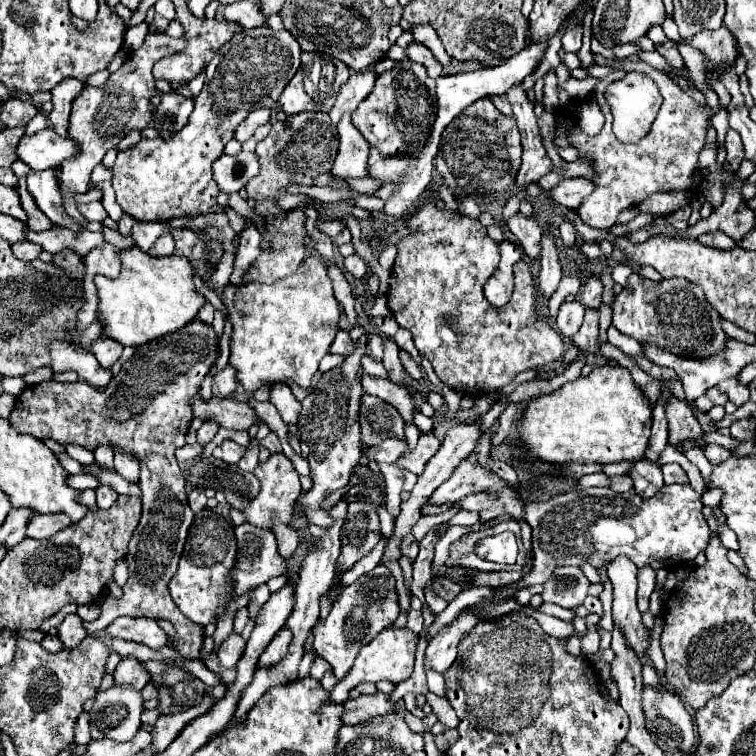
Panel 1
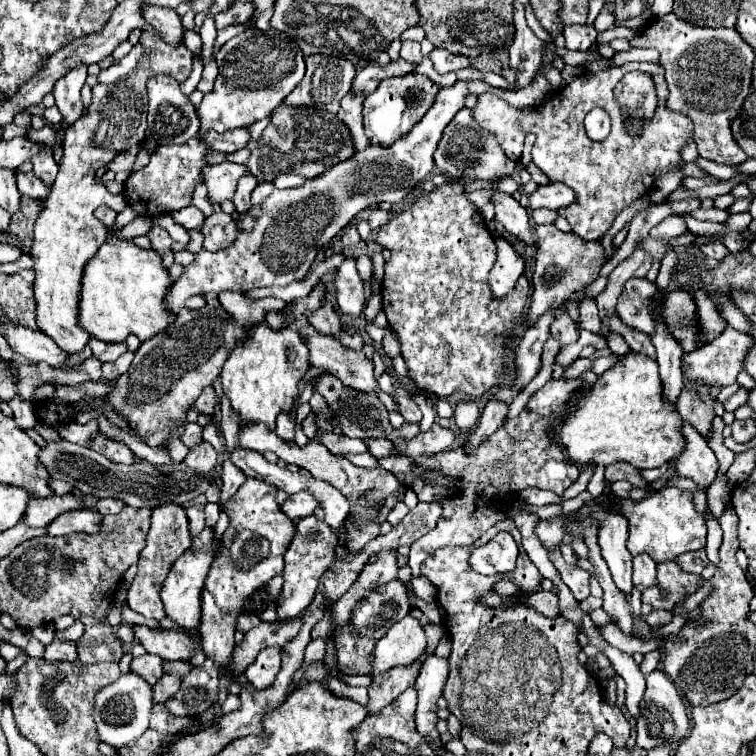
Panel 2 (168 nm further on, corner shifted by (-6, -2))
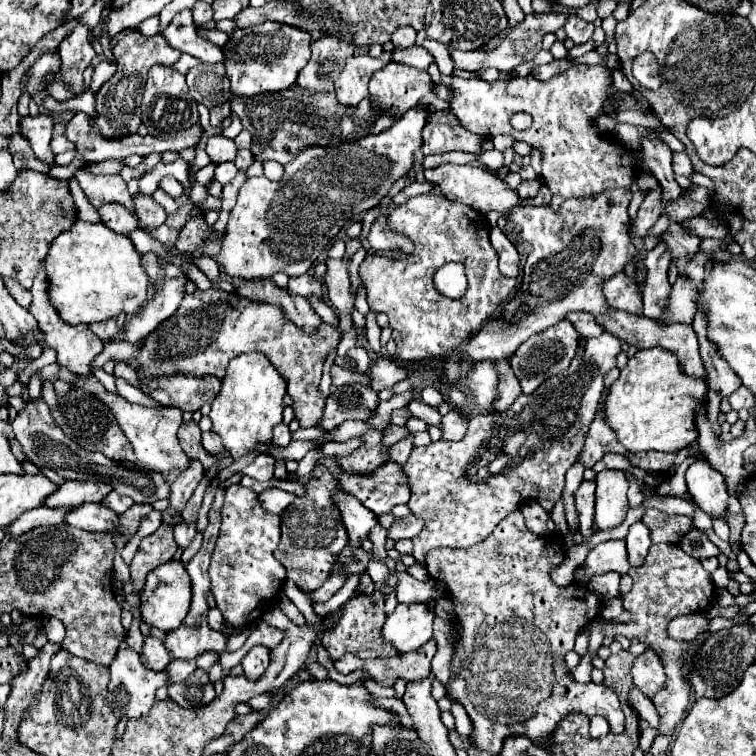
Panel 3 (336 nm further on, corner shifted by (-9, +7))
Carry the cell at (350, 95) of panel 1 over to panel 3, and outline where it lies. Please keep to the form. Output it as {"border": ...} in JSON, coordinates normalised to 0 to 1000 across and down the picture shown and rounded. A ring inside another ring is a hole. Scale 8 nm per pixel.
{"border":[[[541,62],[541,65],[522,65],[520,67],[520,81],[522,83],[533,83],[541,89],[552,89],[552,91],[565,91],[567,83],[573,81],[573,73],[562,65],[562,62]],[[560,83],[560,86],[557,86]]]}

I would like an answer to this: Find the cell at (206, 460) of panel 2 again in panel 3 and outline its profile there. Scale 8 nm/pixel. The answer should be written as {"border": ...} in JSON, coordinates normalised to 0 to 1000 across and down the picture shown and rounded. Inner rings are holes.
{"border":[[[253,610],[250,618],[247,618],[247,623],[242,623],[231,634],[231,639],[226,642],[226,655],[224,655],[226,671],[221,676],[216,676],[216,692],[231,694],[231,689],[229,689],[226,681],[231,676],[239,676],[247,668],[247,663],[253,660],[253,655],[255,655],[258,644],[263,642],[266,634],[269,634],[269,615],[263,610]]]}

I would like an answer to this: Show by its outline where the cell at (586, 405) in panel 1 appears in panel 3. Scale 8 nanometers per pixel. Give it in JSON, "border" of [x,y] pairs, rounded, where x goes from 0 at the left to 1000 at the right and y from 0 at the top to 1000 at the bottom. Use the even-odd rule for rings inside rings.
{"border":[[[864,459],[845,462],[821,488],[821,499],[803,517],[798,549],[829,597],[896,599],[922,581],[917,552],[930,530],[935,530],[935,509],[901,493],[890,467]]]}

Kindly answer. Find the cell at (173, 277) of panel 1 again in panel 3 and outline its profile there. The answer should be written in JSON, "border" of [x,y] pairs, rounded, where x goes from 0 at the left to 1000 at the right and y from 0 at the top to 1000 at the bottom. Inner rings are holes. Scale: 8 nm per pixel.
{"border":[[[107,290],[91,306],[83,306],[78,313],[70,316],[65,337],[62,337],[62,364],[67,369],[65,393],[73,409],[78,411],[81,422],[91,430],[118,430],[131,425],[155,422],[157,414],[179,417],[184,414],[187,403],[194,398],[197,390],[197,366],[187,348],[189,335],[184,335],[176,319],[168,311],[155,311],[152,306],[142,303],[136,295],[112,295]]]}

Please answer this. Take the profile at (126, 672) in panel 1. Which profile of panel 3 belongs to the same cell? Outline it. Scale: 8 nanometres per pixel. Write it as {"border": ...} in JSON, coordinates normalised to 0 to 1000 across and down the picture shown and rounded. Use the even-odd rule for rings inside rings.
{"border":[[[202,843],[192,845],[189,869],[192,869],[194,882],[202,885],[202,888],[216,888],[221,882],[221,877],[229,872],[229,866],[218,858],[216,848],[213,845],[202,845]]]}

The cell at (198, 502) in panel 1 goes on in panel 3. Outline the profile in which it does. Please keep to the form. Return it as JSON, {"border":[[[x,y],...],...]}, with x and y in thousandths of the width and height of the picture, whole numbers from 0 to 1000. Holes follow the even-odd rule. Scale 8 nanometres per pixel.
{"border":[[[237,692],[231,694],[231,716],[237,724],[250,724],[253,713],[258,710],[258,700],[261,700],[261,692]]]}

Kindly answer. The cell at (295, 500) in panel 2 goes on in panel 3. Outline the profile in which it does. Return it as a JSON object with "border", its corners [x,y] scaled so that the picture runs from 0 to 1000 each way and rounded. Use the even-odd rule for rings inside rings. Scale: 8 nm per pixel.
{"border":[[[351,647],[348,652],[343,652],[343,663],[356,679],[372,681],[374,673],[380,673],[385,663],[390,663],[390,652],[380,652],[374,647]]]}

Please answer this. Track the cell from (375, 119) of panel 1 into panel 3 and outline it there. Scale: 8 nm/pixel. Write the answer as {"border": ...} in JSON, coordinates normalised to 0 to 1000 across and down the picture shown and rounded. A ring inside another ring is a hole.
{"border":[[[512,83],[507,91],[493,97],[488,120],[496,144],[528,157],[573,120],[573,107],[565,94],[530,83]]]}

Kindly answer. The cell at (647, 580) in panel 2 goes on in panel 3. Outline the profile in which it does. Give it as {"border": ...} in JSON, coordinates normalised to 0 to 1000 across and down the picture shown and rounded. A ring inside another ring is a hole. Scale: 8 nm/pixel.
{"border":[[[840,692],[832,697],[832,708],[827,716],[829,716],[829,729],[832,729],[832,745],[843,753],[845,747],[851,747],[861,724],[858,700],[851,692]]]}

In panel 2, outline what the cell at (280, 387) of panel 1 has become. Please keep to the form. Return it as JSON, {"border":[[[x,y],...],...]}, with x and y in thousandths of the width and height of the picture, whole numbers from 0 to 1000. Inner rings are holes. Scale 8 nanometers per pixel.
{"border":[[[370,548],[370,553],[365,556],[365,569],[362,571],[376,585],[386,585],[386,579],[389,579],[389,556],[381,548]]]}

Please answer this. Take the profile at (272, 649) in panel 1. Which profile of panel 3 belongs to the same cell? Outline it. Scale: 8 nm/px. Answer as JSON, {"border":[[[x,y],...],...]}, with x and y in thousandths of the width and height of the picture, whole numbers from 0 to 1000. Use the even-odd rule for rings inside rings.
{"border":[[[348,853],[335,856],[335,858],[324,866],[324,872],[319,874],[319,880],[321,880],[324,896],[327,896],[329,901],[340,901],[340,898],[351,890],[351,885],[353,885],[353,880],[356,880],[356,866],[358,866],[358,861],[356,861],[353,856],[348,856]]]}

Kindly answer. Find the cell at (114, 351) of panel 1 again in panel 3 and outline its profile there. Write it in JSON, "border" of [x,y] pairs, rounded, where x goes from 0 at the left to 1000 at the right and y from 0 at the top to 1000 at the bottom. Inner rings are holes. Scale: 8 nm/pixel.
{"border":[[[152,422],[139,425],[139,427],[118,430],[118,435],[120,435],[136,454],[147,454],[147,451],[152,451],[152,446],[155,446],[155,440],[157,440],[157,433],[155,433]]]}

